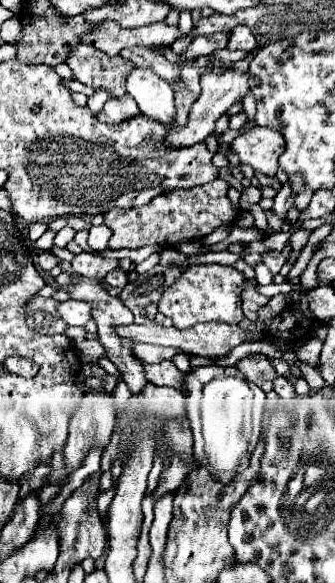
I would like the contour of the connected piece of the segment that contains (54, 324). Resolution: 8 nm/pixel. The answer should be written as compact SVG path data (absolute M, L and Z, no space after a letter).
M33 297L27 307L25 307L25 313L27 313L27 325L41 333L41 335L55 335L55 333L65 333L67 329L67 323L59 317L59 311L57 311L57 305L59 301L55 299L43 299L43 297Z

